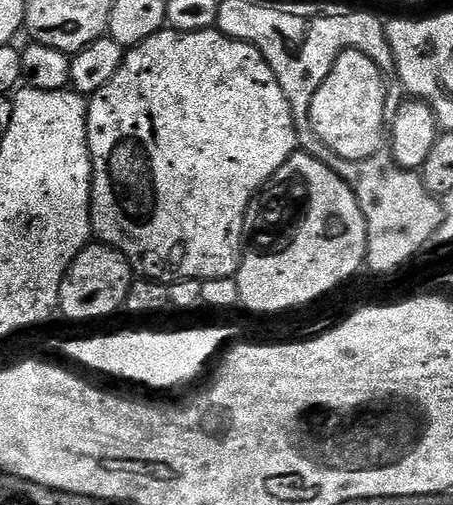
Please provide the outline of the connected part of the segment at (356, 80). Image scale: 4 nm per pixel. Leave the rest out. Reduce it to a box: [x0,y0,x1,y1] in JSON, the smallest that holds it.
[307,49,387,160]

